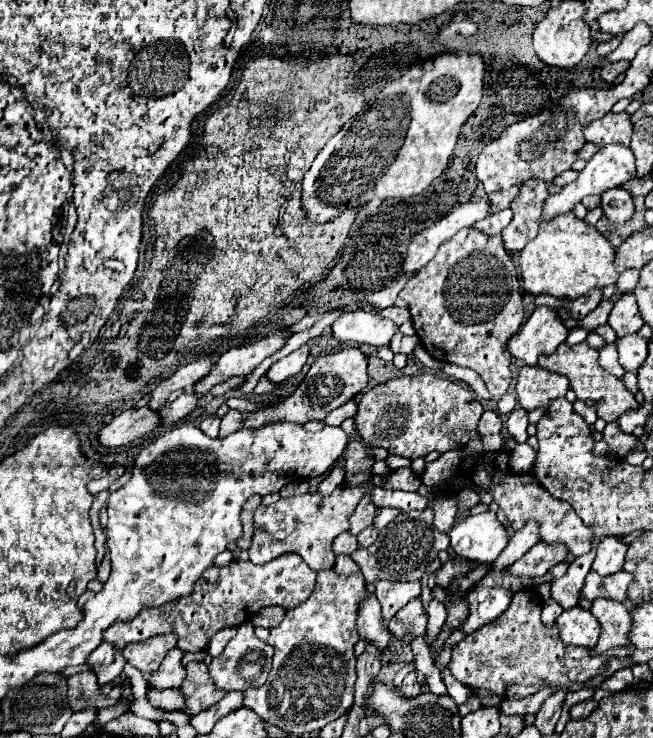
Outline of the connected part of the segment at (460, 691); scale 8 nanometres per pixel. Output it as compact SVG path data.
M446 668L443 673L443 682L445 682L445 686L447 689L447 694L461 706L467 698L469 698L469 694L471 694L471 690L465 686L465 684L461 684L449 671L448 668Z

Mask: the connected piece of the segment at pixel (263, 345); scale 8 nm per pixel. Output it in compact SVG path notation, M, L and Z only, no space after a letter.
M277 328L269 336L259 338L253 344L237 346L223 352L215 362L213 370L203 380L199 380L199 384L195 384L195 392L203 396L211 390L211 386L225 382L231 376L249 376L267 356L281 350L291 334L293 332L289 328Z

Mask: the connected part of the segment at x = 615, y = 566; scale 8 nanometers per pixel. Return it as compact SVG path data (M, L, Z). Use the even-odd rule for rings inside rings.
M607 536L597 548L597 558L593 562L593 570L599 572L601 576L609 576L609 574L619 572L625 562L627 548L629 546L623 544L623 540L619 540L617 536Z

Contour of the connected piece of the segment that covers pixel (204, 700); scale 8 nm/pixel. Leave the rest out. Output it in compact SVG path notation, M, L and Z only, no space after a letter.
M205 662L187 664L187 676L185 676L181 688L187 698L187 708L185 708L187 714L199 714L201 710L215 706L225 696L223 690L215 688Z

